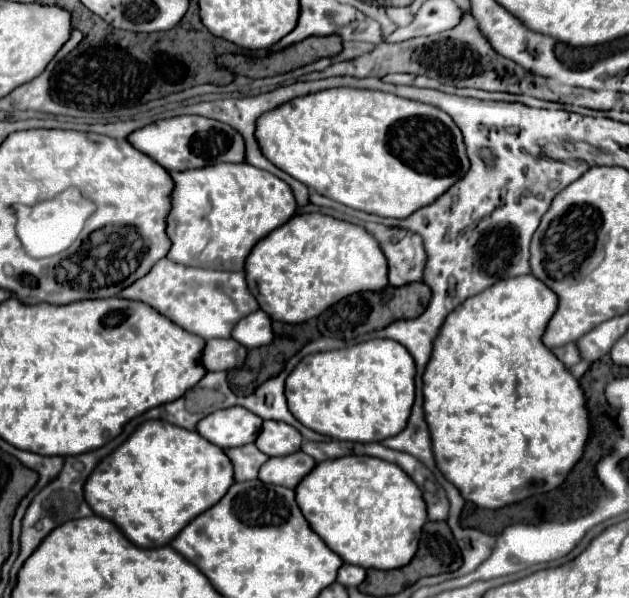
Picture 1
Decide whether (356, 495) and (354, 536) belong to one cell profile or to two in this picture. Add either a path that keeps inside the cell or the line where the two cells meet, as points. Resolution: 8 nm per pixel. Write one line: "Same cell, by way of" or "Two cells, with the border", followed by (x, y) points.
Same cell, by way of (352, 506), (353, 532)

